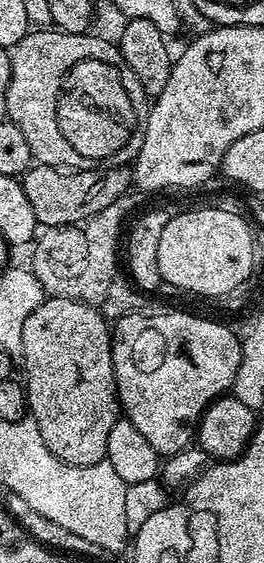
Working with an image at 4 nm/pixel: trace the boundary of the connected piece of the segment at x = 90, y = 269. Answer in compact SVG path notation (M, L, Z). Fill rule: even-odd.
M128 190L120 198L111 205L106 206L103 210L97 211L96 214L83 221L82 229L87 239L88 247L88 264L85 266L84 273L78 281L71 280L69 285L56 286L53 295L60 297L68 297L69 300L83 301L85 304L94 307L101 307L106 291L114 278L119 275L118 264L120 268L120 239L124 232L126 221L124 222L128 212L129 214L135 213L143 200L146 199L145 195L138 190ZM118 252L118 258L116 256Z

